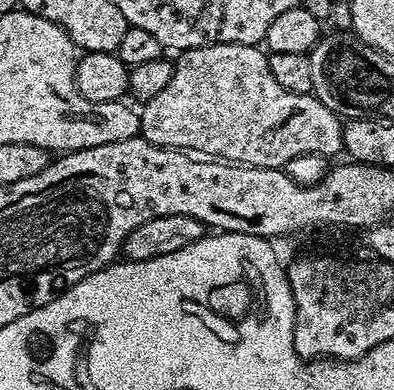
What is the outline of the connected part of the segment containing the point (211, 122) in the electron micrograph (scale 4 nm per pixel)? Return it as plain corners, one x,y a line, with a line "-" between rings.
213,42
211,46
181,51
174,62
172,80
168,80
167,86
148,99
141,109
141,137
157,146
193,152
210,160
281,170
289,167
289,162
309,154
330,158
333,154
343,153
343,119
313,94
297,94
288,92
288,88
280,88
272,77
267,51
258,46

